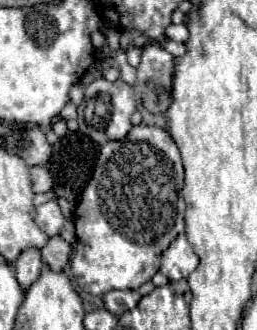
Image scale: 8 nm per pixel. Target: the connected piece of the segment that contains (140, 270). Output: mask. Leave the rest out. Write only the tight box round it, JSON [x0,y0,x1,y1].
[71,125,185,295]

